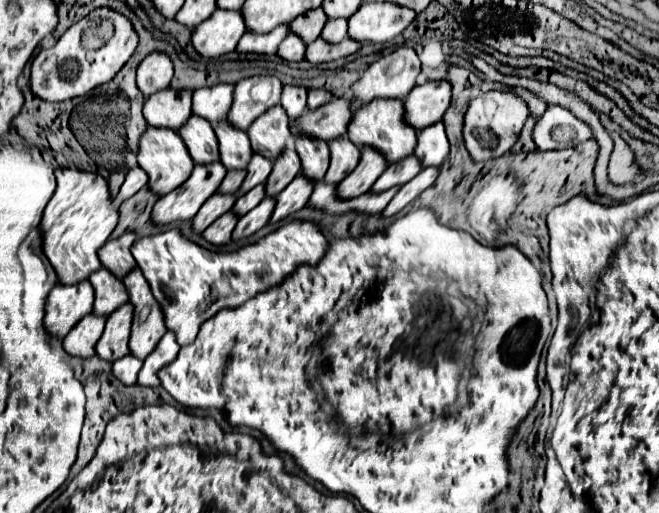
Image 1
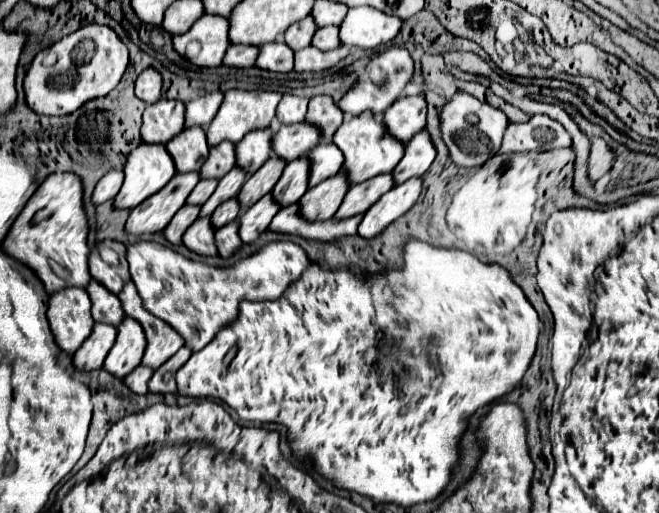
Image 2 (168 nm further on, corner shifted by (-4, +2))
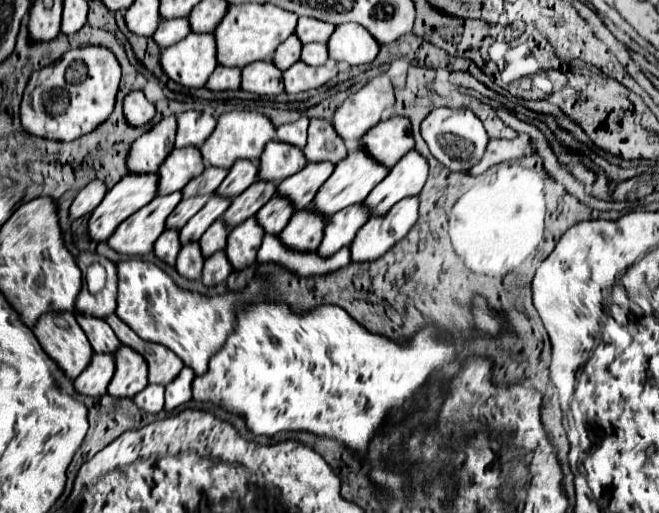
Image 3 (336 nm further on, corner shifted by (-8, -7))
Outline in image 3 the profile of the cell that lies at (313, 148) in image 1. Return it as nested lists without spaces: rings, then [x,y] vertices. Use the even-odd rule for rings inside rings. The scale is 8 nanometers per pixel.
[[[275,195],[263,207],[263,211],[257,213],[257,223],[265,229],[265,233],[279,235],[279,231],[283,231],[283,227],[289,223],[293,211],[295,211],[295,207],[293,207],[293,203],[287,197]]]

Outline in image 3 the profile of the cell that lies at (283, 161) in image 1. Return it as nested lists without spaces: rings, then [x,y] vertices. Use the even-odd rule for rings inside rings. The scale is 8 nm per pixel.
[[[255,181],[241,195],[237,195],[231,207],[225,211],[225,225],[229,229],[237,227],[245,219],[253,217],[273,195],[277,193],[277,183],[273,181]]]

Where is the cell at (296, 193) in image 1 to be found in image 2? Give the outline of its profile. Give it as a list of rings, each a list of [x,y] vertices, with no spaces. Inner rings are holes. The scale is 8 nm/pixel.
[[[271,194],[263,196],[255,206],[243,212],[237,218],[239,224],[239,238],[243,244],[251,244],[259,238],[259,234],[269,226],[273,216],[279,212],[279,204],[271,198]]]

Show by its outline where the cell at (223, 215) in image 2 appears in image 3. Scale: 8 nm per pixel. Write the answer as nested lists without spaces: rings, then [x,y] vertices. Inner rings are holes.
[[[219,217],[211,227],[209,231],[203,233],[203,237],[199,239],[199,245],[201,245],[201,251],[205,257],[213,255],[215,251],[221,251],[225,247],[225,241],[227,241],[227,225],[225,221]]]

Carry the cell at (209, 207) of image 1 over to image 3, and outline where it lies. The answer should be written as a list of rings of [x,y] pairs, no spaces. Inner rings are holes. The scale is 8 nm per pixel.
[[[167,229],[155,241],[155,255],[159,259],[163,259],[165,263],[169,263],[169,265],[175,265],[179,249],[181,249],[181,241],[179,241],[179,231],[177,229]]]

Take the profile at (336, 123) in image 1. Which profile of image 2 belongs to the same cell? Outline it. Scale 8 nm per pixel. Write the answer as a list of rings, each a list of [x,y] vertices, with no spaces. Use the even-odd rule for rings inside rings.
[[[307,122],[281,126],[271,138],[273,154],[285,162],[307,156],[321,142],[319,134],[321,132],[315,130],[315,126],[307,126]]]

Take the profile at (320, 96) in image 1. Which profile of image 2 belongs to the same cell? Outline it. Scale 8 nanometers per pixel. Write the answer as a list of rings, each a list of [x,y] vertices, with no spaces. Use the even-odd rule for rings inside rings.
[[[315,96],[309,100],[309,110],[305,122],[317,126],[325,140],[331,140],[335,130],[343,122],[343,112],[329,96]]]

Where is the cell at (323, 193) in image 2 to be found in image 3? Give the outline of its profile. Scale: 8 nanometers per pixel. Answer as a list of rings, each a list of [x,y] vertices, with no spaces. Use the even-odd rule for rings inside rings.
[[[313,207],[301,209],[291,217],[291,223],[279,233],[281,241],[297,251],[315,251],[321,245],[327,217]]]

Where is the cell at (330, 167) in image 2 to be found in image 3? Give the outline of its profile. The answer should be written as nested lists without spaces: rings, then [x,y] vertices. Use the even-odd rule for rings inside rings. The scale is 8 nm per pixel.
[[[307,163],[303,171],[287,177],[279,183],[279,191],[287,193],[287,199],[293,199],[295,209],[303,209],[313,203],[319,187],[331,177],[335,165],[333,163]],[[317,171],[323,171],[323,181],[315,181]]]

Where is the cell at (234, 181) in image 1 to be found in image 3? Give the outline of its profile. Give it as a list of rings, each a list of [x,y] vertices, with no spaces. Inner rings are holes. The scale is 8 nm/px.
[[[197,195],[197,197],[189,197],[189,199],[183,199],[175,211],[169,215],[167,219],[167,229],[181,229],[205,203],[207,203],[209,195]]]

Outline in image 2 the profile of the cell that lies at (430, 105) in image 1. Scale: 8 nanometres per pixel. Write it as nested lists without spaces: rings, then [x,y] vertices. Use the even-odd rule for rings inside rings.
[[[407,96],[393,102],[391,108],[383,112],[383,126],[393,138],[399,138],[399,142],[409,142],[419,130],[425,128],[425,114],[427,114],[427,102],[419,96]]]

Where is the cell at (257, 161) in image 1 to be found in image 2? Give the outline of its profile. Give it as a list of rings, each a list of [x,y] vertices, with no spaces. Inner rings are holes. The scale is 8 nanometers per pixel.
[[[235,168],[235,170],[227,172],[227,174],[219,180],[219,184],[217,184],[215,192],[211,194],[211,198],[201,206],[199,218],[211,216],[213,210],[215,210],[219,204],[223,204],[223,202],[227,202],[229,198],[233,198],[233,196],[239,192],[239,188],[243,186],[245,180],[247,180],[247,174],[245,174],[241,168]]]

